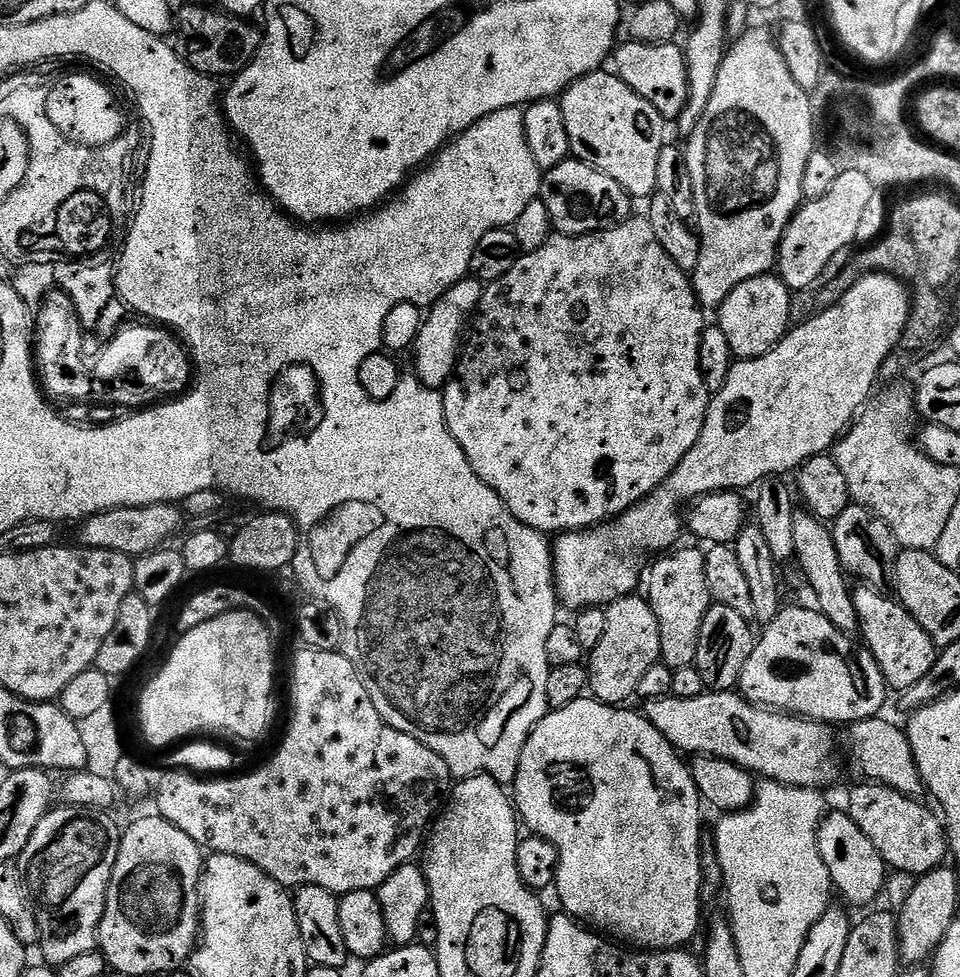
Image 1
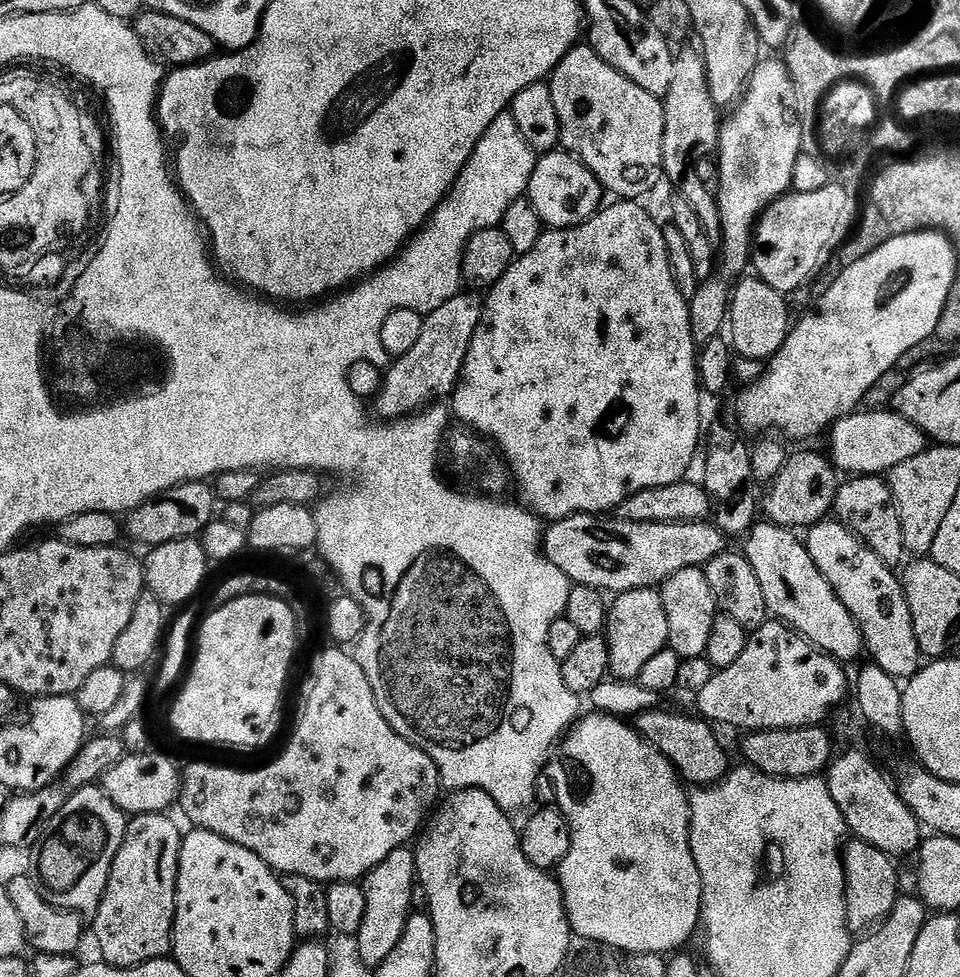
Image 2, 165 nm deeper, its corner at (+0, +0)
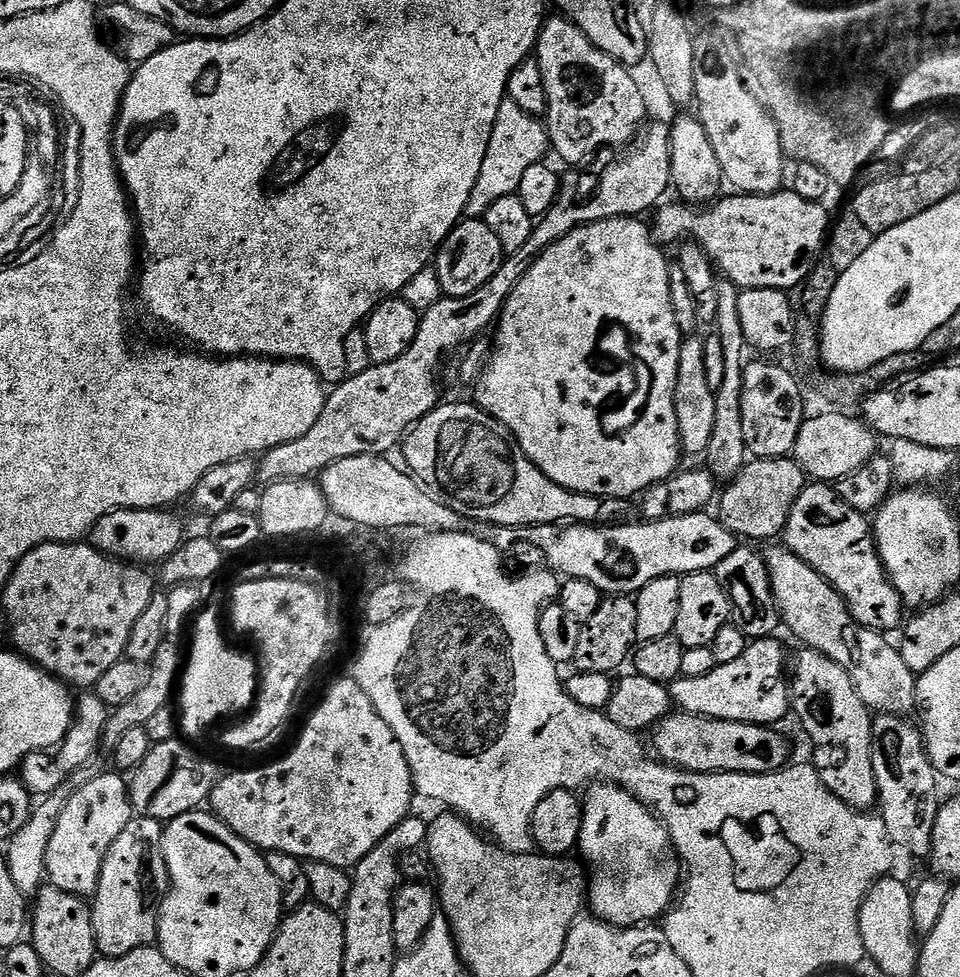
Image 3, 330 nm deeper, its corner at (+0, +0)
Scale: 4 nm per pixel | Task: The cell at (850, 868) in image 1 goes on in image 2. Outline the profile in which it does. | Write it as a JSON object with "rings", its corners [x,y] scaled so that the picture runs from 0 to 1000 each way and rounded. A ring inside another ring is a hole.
{"rings":[[[884,859],[877,875],[881,911],[883,912],[881,915],[883,950],[889,956],[896,956],[916,947],[927,936],[927,931],[931,931],[934,920],[939,916],[935,907],[935,888],[929,885],[932,884],[930,877],[906,866],[900,860]]]}

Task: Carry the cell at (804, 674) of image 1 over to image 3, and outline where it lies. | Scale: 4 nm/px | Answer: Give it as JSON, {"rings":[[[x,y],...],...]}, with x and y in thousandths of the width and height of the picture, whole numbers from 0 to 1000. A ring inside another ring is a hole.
{"rings":[[[808,653],[784,655],[772,671],[765,673],[765,678],[747,680],[740,690],[724,696],[709,692],[698,701],[701,722],[709,729],[718,729],[720,733],[734,733],[741,737],[755,737],[756,739],[773,739],[774,741],[795,741],[808,743],[817,732],[823,729],[823,700],[819,695],[819,671],[817,663]]]}

